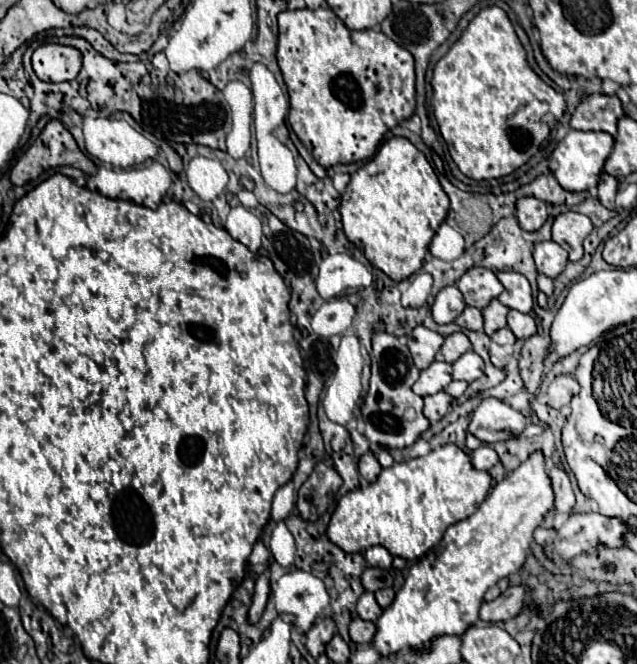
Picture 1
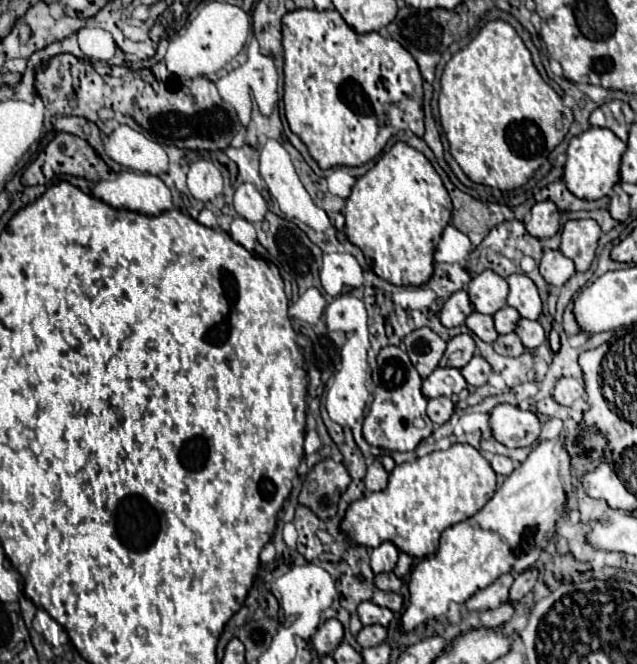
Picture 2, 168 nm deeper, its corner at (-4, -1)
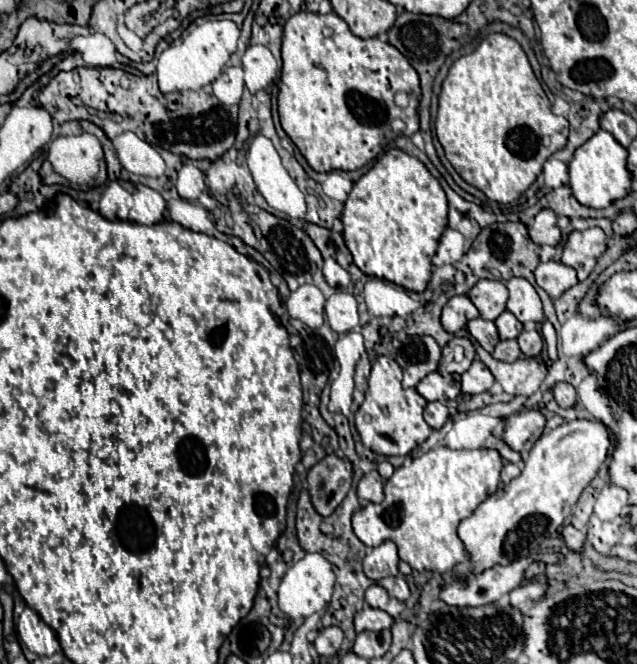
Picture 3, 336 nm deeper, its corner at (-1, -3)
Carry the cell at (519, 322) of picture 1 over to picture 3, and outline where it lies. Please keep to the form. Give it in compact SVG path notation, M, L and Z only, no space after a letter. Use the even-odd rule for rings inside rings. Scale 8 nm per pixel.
M524 330L524 332L518 336L518 344L520 344L520 350L522 350L528 358L536 358L536 356L542 352L544 340L542 340L542 336L540 336L536 330Z

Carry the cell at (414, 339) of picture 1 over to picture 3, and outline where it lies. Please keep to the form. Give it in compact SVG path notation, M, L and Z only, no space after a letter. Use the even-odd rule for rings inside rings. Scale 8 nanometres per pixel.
M410 336L398 350L396 362L404 372L402 386L414 388L426 374L438 368L440 346L432 336Z

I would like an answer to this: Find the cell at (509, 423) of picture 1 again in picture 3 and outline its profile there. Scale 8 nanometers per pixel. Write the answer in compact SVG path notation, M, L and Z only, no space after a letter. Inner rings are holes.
M526 410L506 418L506 430L502 440L516 452L532 450L536 440L542 436L546 418L538 410Z

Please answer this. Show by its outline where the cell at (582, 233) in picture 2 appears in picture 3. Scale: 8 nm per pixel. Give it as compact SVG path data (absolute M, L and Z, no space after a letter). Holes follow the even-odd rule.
M600 228L572 232L564 246L562 262L578 272L578 280L586 280L594 270L596 260L606 252L606 234Z

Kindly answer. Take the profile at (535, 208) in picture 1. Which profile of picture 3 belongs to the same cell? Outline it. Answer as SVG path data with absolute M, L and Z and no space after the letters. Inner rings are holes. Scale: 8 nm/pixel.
M540 210L540 214L534 218L534 224L528 228L530 238L538 246L556 246L562 240L560 228L556 226L556 214L552 210Z

